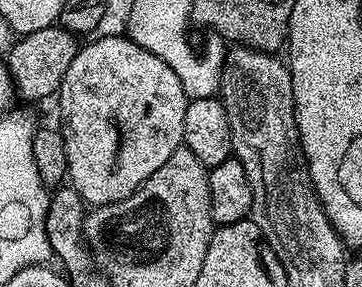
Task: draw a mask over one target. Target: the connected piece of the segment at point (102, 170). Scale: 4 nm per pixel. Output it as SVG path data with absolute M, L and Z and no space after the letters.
M125 34L91 38L86 47L79 46L72 65L68 65L68 73L64 73L64 81L58 86L56 100L62 110L60 130L64 141L64 153L68 157L66 174L69 182L78 190L80 197L87 204L101 205L115 203L131 195L138 186L172 153L183 146L184 113L188 102L184 93L184 85L180 85L180 77L156 57L156 53L148 53L140 45L136 45Z

